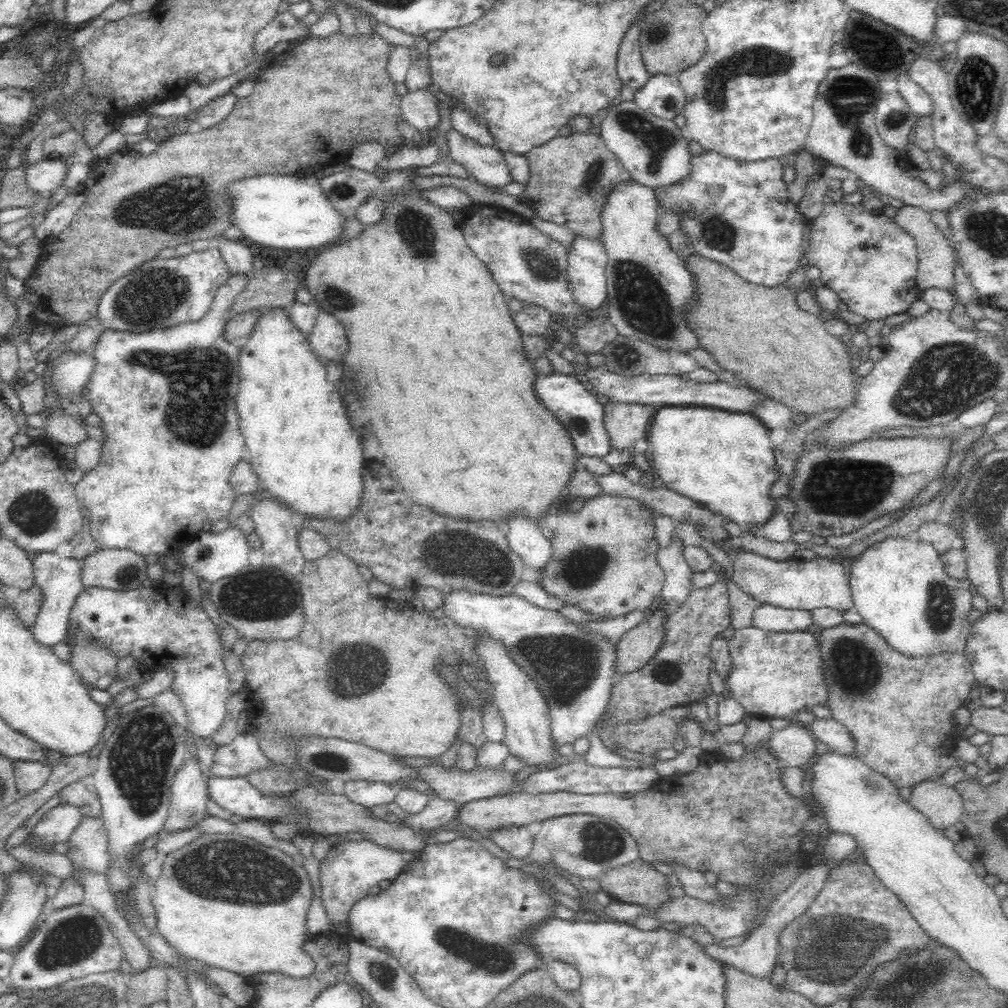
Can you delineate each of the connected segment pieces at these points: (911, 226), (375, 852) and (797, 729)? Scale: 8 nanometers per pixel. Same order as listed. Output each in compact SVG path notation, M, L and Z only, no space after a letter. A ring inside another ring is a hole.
M904 205L896 212L896 222L898 226L909 232L913 237L917 248L917 276L916 285L921 293L928 288L940 288L955 292L955 251L951 241L939 230L931 221L931 214L920 207Z
M370 839L340 842L332 846L326 857L319 861L321 898L329 924L347 922L352 906L366 896L369 888L382 880L395 879L406 865L407 861L400 851L384 848Z
M792 723L782 730L773 731L763 744L781 761L783 767L802 767L805 763L812 761L818 755L822 747L815 736L809 731L806 725Z

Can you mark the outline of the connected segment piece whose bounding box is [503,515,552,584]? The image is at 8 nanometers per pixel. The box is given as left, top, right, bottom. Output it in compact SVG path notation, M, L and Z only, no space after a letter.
M514 515L503 526L510 548L524 563L524 579L538 584L552 554L549 537L526 515Z

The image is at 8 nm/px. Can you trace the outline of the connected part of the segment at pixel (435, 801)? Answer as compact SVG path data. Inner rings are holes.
M434 797L420 812L407 815L403 824L414 830L443 829L444 826L455 820L460 808L461 805L456 804L453 800Z

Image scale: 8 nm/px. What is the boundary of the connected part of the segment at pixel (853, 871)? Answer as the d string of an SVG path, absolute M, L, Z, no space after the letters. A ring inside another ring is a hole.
M855 856L853 860L848 860L848 862L844 862L836 866L836 868L832 868L829 872L829 877L826 879L824 888L822 888L819 894L814 898L814 903L810 908L808 908L806 912L800 914L800 916L796 916L790 924L786 924L786 928L782 928L782 934L780 934L779 937L779 953L777 961L782 965L782 968L784 968L787 989L805 996L808 1000L811 1000L818 1006L825 1007L827 1004L834 1004L834 1001L842 998L848 998L849 1001L852 1001L853 996L859 993L858 990L862 990L862 988L856 988L856 986L860 986L860 982L869 982L870 978L868 978L868 974L870 974L878 964L888 962L888 960L896 958L898 954L917 954L917 952L921 951L926 945L932 943L933 941L929 934L926 934L925 929L918 924L918 921L912 916L912 914L910 914L908 909L906 909L902 900L882 884L882 881L877 877L873 868L869 864L860 862L860 860L856 861Z

